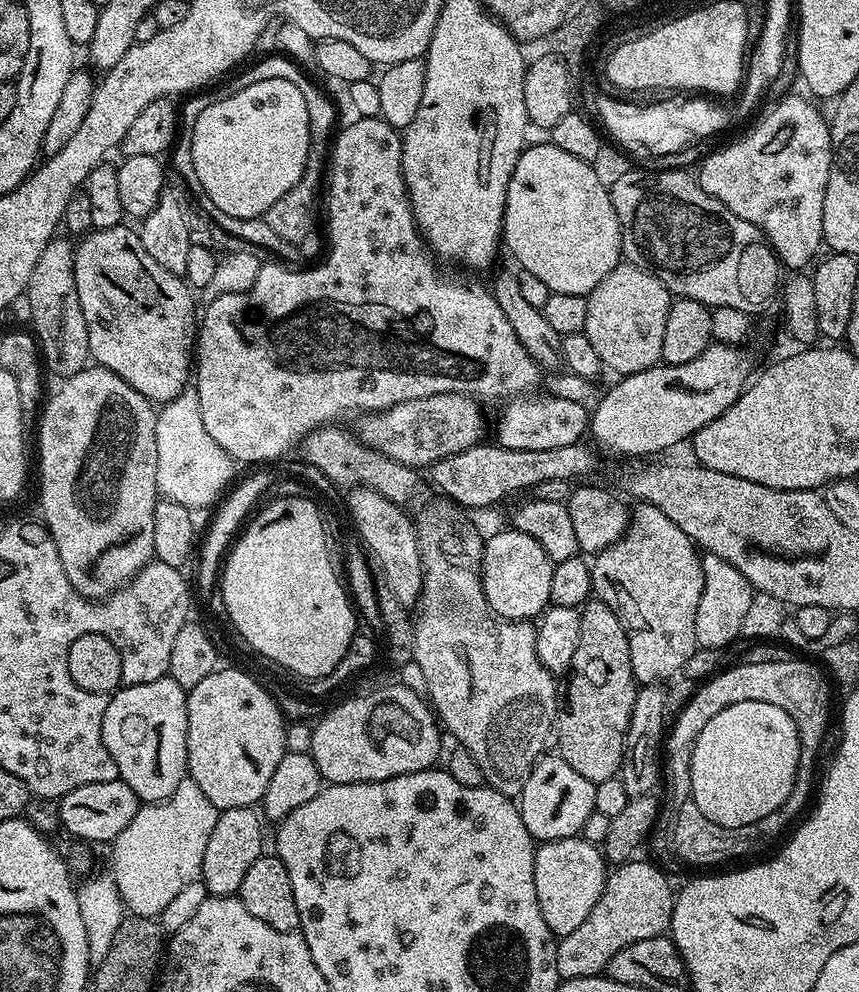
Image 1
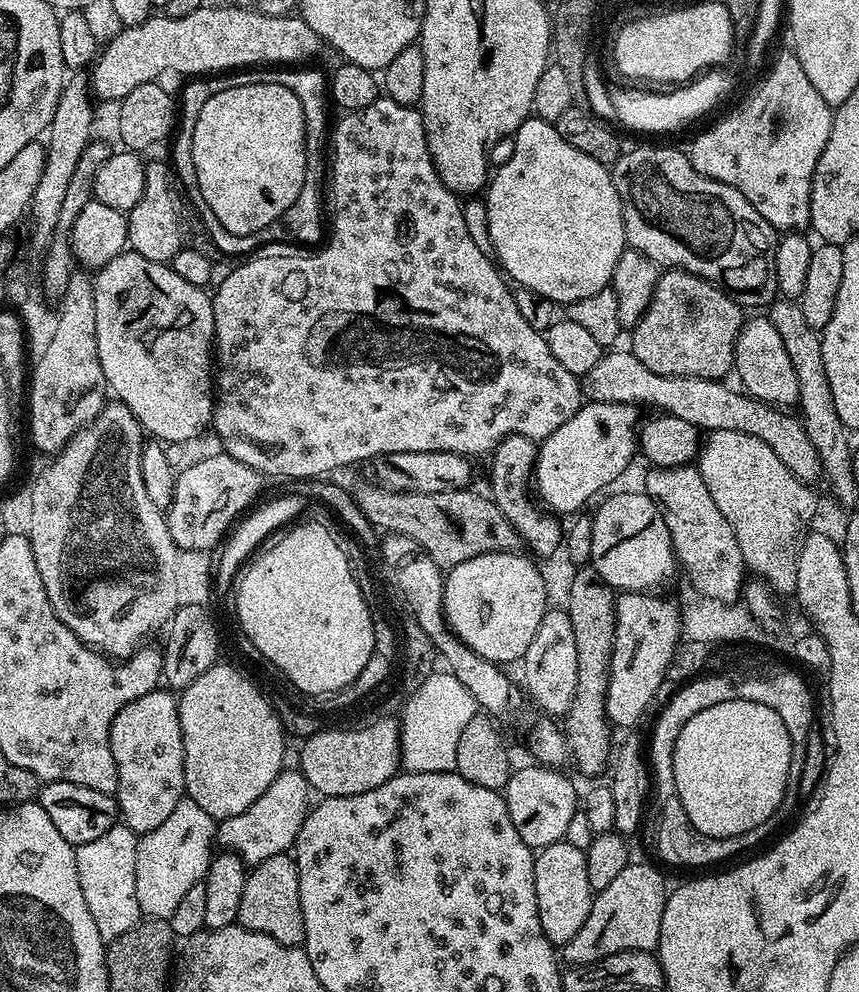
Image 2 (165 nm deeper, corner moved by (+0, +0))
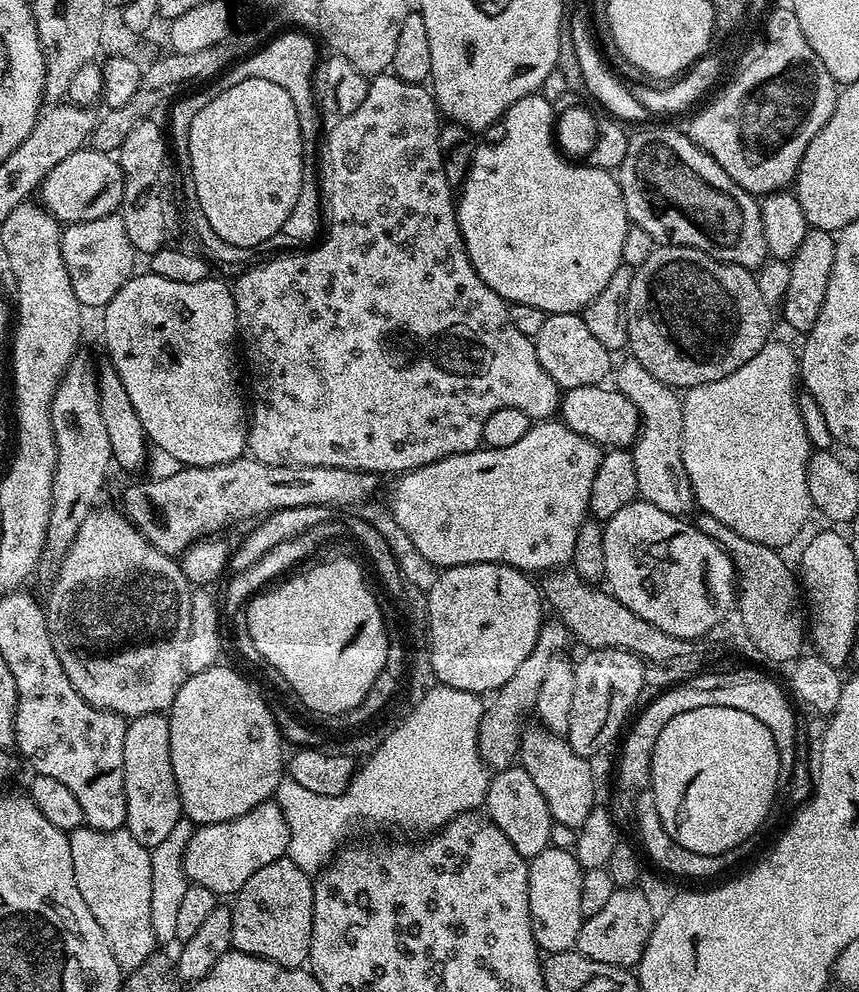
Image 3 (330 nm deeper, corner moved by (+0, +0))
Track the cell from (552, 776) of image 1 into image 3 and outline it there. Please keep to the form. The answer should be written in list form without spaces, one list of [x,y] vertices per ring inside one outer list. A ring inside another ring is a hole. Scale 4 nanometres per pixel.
[[[513,766],[499,769],[489,779],[484,804],[486,815],[496,823],[498,830],[502,830],[502,834],[506,834],[506,838],[510,838],[518,854],[531,858],[542,854],[542,850],[551,845],[550,830],[554,821],[550,814],[550,806],[546,806],[546,798],[542,798],[538,786],[534,786],[530,774],[526,774],[524,768]]]

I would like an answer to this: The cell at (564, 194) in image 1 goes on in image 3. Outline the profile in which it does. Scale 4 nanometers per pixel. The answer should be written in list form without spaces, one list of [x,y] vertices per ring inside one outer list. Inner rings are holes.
[[[533,94],[514,102],[510,110],[506,110],[502,117],[504,133],[500,140],[493,144],[484,144],[472,153],[472,161],[468,167],[468,173],[464,183],[458,189],[458,199],[456,200],[456,217],[460,233],[466,246],[466,254],[474,266],[474,270],[498,294],[505,302],[517,304],[526,302],[526,306],[538,306],[538,310],[546,313],[554,312],[575,312],[579,313],[591,300],[598,298],[602,286],[610,282],[614,270],[622,267],[622,242],[626,239],[626,230],[630,227],[630,221],[626,214],[626,206],[622,202],[622,190],[619,179],[612,176],[604,168],[587,168],[587,163],[570,162],[569,157],[563,155],[554,139],[554,104],[545,96]]]

